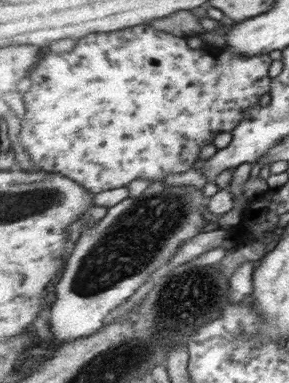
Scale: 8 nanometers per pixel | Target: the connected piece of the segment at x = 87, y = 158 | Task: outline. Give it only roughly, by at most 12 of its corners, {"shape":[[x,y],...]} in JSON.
{"shape":[[149,26],[31,72],[20,142],[99,196],[189,172],[273,58]]}

